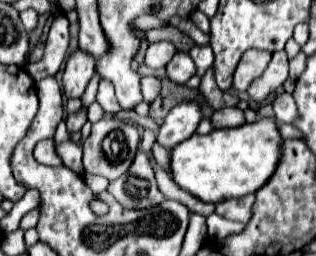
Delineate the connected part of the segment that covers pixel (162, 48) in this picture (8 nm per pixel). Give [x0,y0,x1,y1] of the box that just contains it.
[144,42,176,68]

